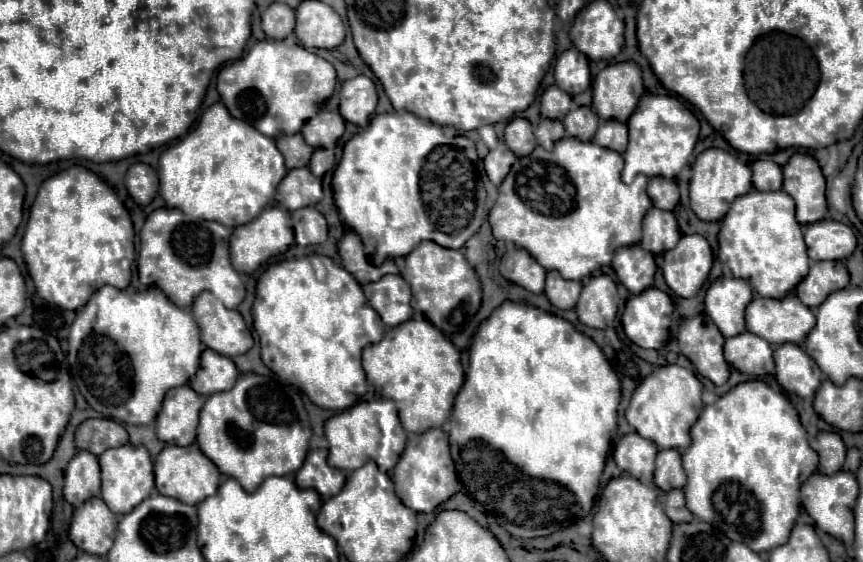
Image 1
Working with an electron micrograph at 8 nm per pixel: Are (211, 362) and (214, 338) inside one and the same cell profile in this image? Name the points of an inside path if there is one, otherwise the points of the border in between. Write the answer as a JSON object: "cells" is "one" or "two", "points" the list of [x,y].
{"cells":"two","points":[[204,348],[208,347],[209,349],[215,350],[218,354],[223,354],[224,356],[232,358]]}

